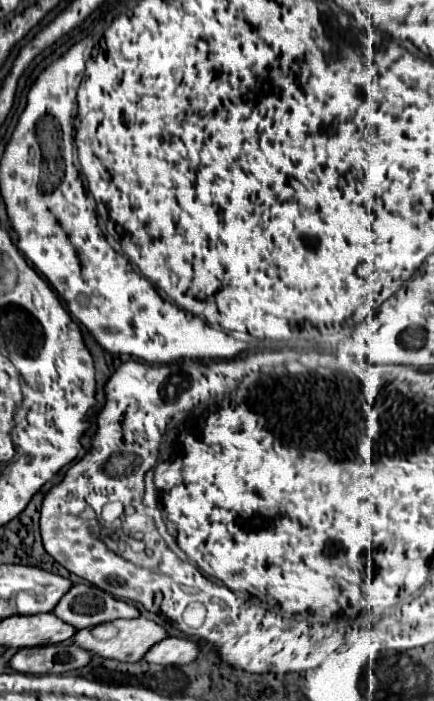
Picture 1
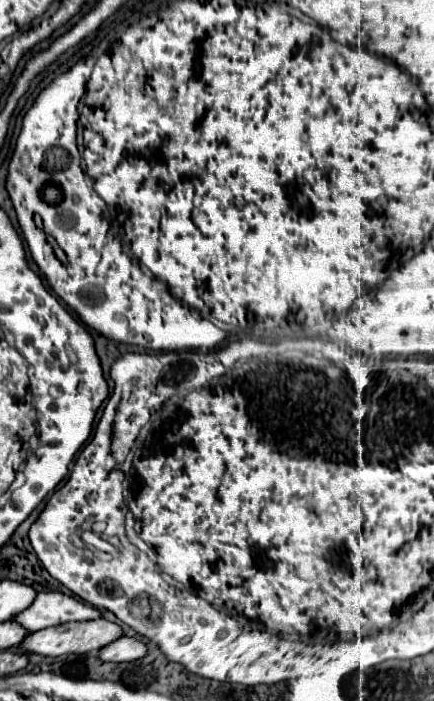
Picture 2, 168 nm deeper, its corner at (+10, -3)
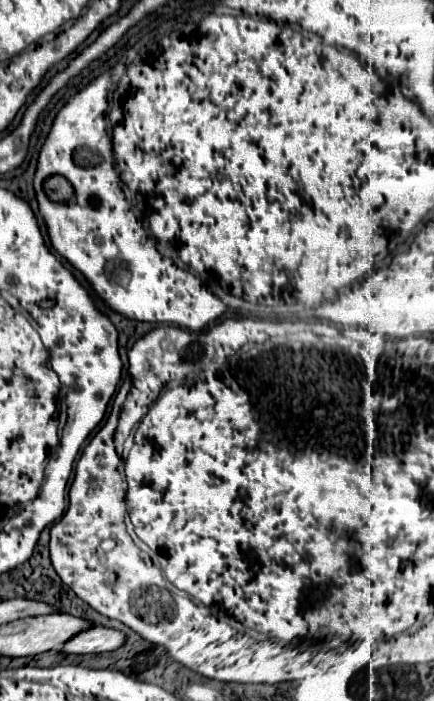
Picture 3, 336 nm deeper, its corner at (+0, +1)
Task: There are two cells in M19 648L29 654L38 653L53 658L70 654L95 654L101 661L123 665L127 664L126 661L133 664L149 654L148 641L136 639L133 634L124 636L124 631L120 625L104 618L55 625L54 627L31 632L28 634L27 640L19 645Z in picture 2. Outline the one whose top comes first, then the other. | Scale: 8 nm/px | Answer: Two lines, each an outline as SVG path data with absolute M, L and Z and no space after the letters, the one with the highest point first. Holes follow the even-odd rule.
M101 618L90 621L55 625L54 627L31 632L28 634L27 640L19 645L19 648L29 654L38 653L39 655L50 656L53 658L70 654L96 655L100 652L100 649L104 649L105 646L110 645L111 642L116 641L117 638L122 636L124 636L124 631L120 625Z
M129 634L117 638L116 641L105 646L104 649L100 649L96 656L101 661L126 665L126 661L130 661L130 664L133 664L135 661L148 656L148 654L148 641L136 639L133 634Z

